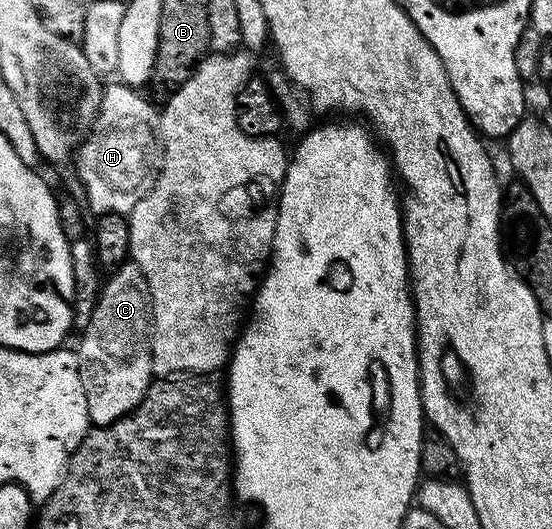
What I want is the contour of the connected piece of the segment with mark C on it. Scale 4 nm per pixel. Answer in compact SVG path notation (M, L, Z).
M127 260L113 271L114 274L110 279L108 277L101 283L101 290L98 291L98 299L95 300L95 307L92 308L91 320L89 320L85 329L81 331L78 346L76 345L76 353L78 355L78 371L80 372L80 384L84 384L84 392L88 400L88 416L94 426L107 426L116 420L120 420L125 414L131 414L140 404L140 400L144 400L144 392L148 392L152 379L155 377L152 368L152 348L150 347L150 339L152 337L152 307L150 305L150 289L144 280L144 276L140 272L140 268L133 260Z

